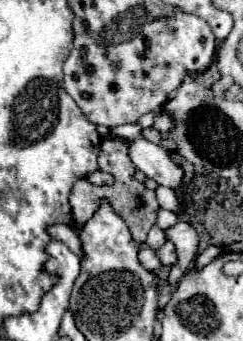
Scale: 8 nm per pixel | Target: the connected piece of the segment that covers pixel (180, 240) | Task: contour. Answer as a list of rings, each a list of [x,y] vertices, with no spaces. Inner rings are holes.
[[[177,223],[165,229],[165,237],[175,245],[177,251],[177,265],[171,267],[171,275],[169,275],[169,283],[177,285],[177,281],[189,271],[191,263],[195,261],[199,237],[197,231],[187,223]]]

